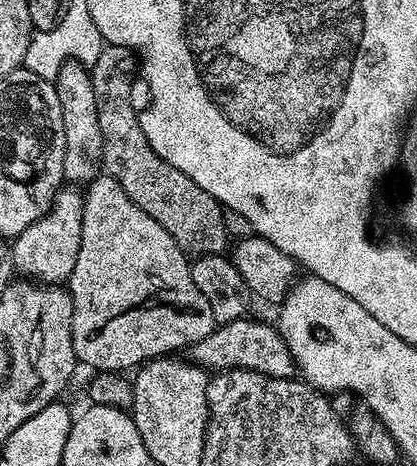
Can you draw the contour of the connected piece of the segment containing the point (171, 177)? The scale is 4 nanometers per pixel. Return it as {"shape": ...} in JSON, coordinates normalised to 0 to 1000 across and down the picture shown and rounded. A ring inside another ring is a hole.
{"shape":[[[252,94],[235,129],[218,139],[228,185],[228,236],[237,236],[237,279],[247,279],[247,361],[343,451],[362,459],[410,511],[456,552],[518,549],[537,543],[540,464],[528,438],[496,408],[468,399],[439,365],[420,365],[410,348],[381,339],[338,277],[331,225],[319,225],[319,161],[333,155],[333,131],[319,105],[283,94]]]}

